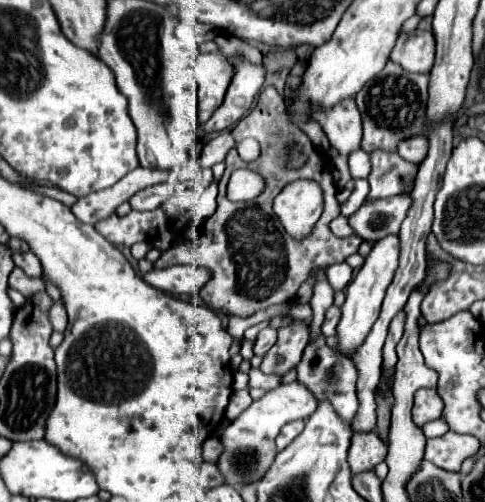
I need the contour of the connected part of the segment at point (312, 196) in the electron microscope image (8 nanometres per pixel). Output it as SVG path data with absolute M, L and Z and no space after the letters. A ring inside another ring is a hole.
M293 180L275 198L273 210L287 234L293 240L303 240L323 212L323 190L315 180Z

